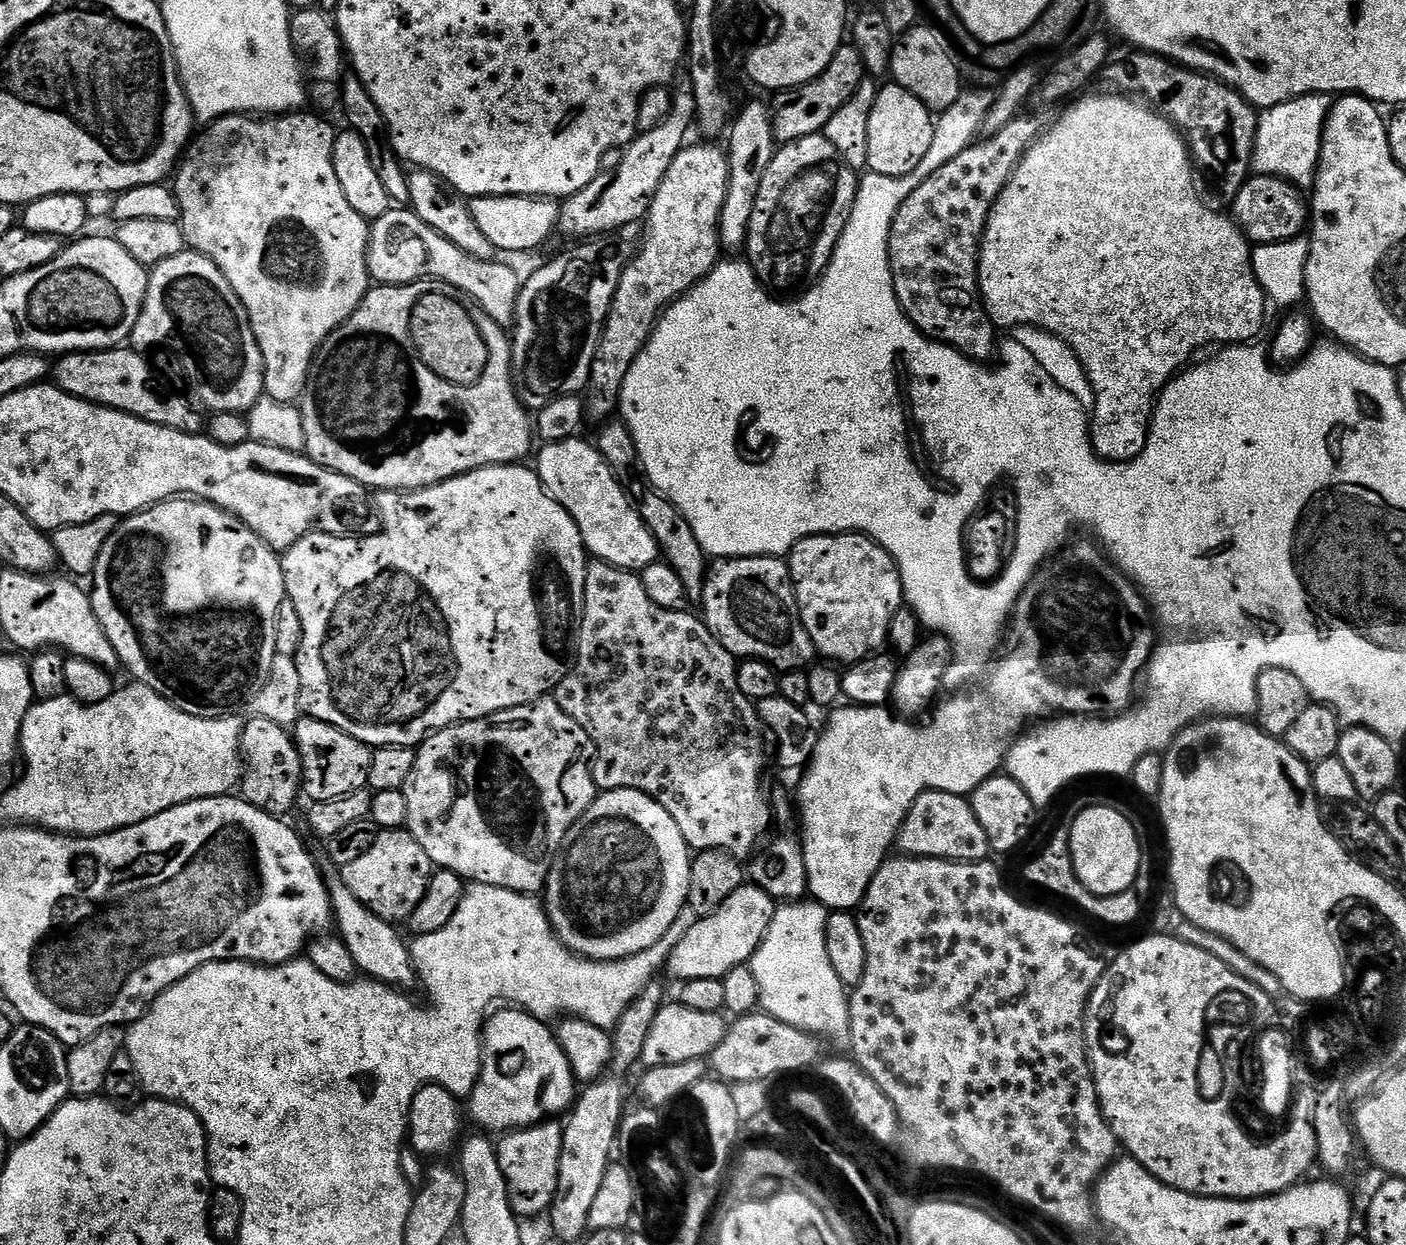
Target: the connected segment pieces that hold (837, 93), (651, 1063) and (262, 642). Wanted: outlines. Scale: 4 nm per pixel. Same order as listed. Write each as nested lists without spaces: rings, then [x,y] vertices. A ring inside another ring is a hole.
[[[854,46],[840,47],[821,76],[797,88],[789,88],[787,92],[775,93],[773,100],[776,101],[771,101],[770,111],[772,129],[777,141],[786,145],[791,140],[823,133],[826,122],[834,118],[834,110],[838,110],[840,104],[845,104],[850,94],[854,94],[854,90],[858,90],[858,86],[865,79],[864,63],[858,50]]]
[[[678,1002],[665,1003],[664,1007],[658,1010],[658,1018],[654,1018],[654,1022],[650,1026],[650,1034],[646,1034],[646,1046],[642,1046],[642,1054],[640,1055],[640,1064],[645,1069],[657,1068],[658,1066],[678,1066],[678,1062],[690,1062],[691,1060],[704,1060],[711,1057],[712,1051],[722,1042],[722,1038],[726,1038],[728,1029],[730,1027],[729,1021],[724,1021],[725,1017],[718,1012],[711,1012],[710,1014],[702,1014],[702,1010],[690,1010],[690,1006],[682,1006]]]
[[[173,498],[164,500],[153,508],[144,508],[132,516],[123,517],[117,523],[114,534],[106,538],[106,546],[102,546],[102,554],[98,554],[96,569],[93,570],[90,583],[90,595],[94,614],[106,630],[106,638],[110,638],[110,646],[118,654],[123,671],[132,675],[131,679],[138,684],[150,686],[162,698],[166,698],[178,710],[186,714],[194,714],[202,718],[214,718],[231,713],[240,703],[247,701],[253,694],[259,692],[260,687],[267,682],[272,672],[276,657],[276,643],[274,642],[274,626],[278,622],[278,606],[286,598],[284,590],[284,566],[281,557],[254,530],[247,528],[236,516],[226,510],[199,498]]]

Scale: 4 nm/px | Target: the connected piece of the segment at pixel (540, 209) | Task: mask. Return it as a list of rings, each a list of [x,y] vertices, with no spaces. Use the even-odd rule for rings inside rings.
[[[473,196],[470,207],[478,230],[490,238],[500,254],[532,252],[542,247],[560,223],[560,204],[547,196]]]

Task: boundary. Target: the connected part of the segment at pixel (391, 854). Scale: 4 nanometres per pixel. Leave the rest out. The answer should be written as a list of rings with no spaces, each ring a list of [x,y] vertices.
[[[380,830],[374,846],[351,864],[341,867],[338,875],[362,906],[389,924],[400,926],[412,917],[414,910],[418,910],[422,898],[426,898],[434,865],[426,850],[418,846],[407,830]]]

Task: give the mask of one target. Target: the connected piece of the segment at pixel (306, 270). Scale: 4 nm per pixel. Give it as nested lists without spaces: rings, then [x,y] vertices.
[[[297,110],[287,114],[272,114],[267,118],[257,118],[252,114],[237,114],[235,116],[224,116],[221,120],[211,121],[207,125],[208,128],[204,133],[197,135],[195,139],[189,143],[184,149],[183,156],[178,161],[178,167],[174,172],[174,191],[176,201],[180,207],[179,225],[184,230],[184,238],[187,247],[193,252],[201,252],[206,258],[210,258],[214,262],[214,266],[218,266],[218,270],[222,270],[222,274],[226,274],[226,282],[230,282],[230,286],[234,286],[234,294],[238,294],[238,298],[242,302],[242,306],[246,310],[246,314],[250,318],[250,326],[254,330],[254,338],[260,347],[260,353],[264,359],[264,391],[270,398],[274,398],[283,404],[296,404],[303,397],[304,387],[308,384],[308,372],[312,368],[312,359],[316,356],[316,351],[322,346],[324,339],[337,328],[346,318],[350,318],[350,314],[354,314],[354,310],[358,310],[358,306],[364,300],[364,295],[370,290],[370,277],[368,275],[368,238],[370,235],[369,221],[362,218],[362,214],[358,214],[358,210],[354,210],[350,206],[350,202],[346,202],[346,194],[342,194],[342,185],[338,183],[338,174],[334,174],[334,162],[332,161],[332,151],[334,150],[334,142],[338,135],[337,129],[332,129],[323,115],[315,114],[311,116],[308,110]]]

